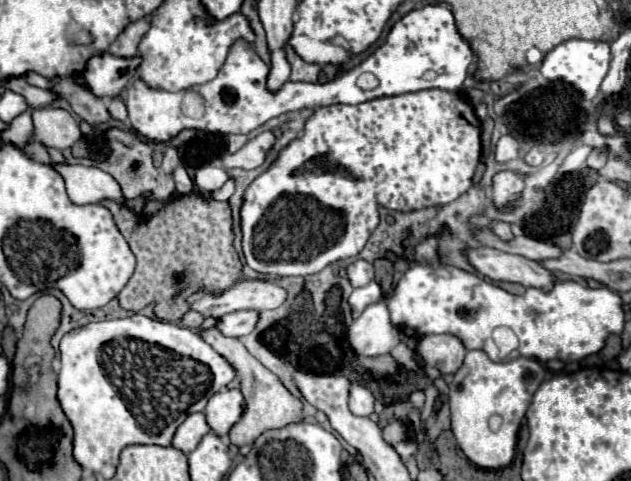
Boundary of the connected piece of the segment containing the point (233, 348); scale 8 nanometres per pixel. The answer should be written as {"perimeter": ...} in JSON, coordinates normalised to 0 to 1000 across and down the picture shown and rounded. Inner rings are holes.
{"perimeter":[[[341,678],[338,682],[319,682],[315,699],[334,715],[353,744],[360,744],[366,753],[366,761],[376,769],[379,786],[382,786],[382,819],[388,827],[388,852],[379,869],[379,877],[366,890],[363,911],[372,927],[388,927],[388,923],[401,923],[401,915],[417,898],[417,894],[429,894],[429,890],[448,890],[461,877],[474,877],[477,873],[477,844],[480,836],[474,827],[468,827],[445,794],[436,778],[429,778],[420,761],[414,761],[391,728],[388,719],[376,707],[376,703],[360,703],[357,694],[350,694]]]}

